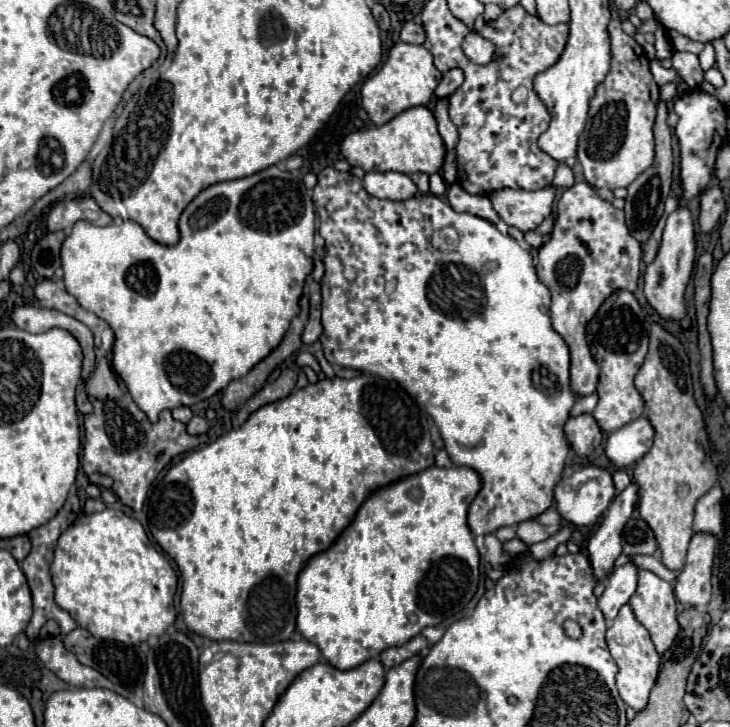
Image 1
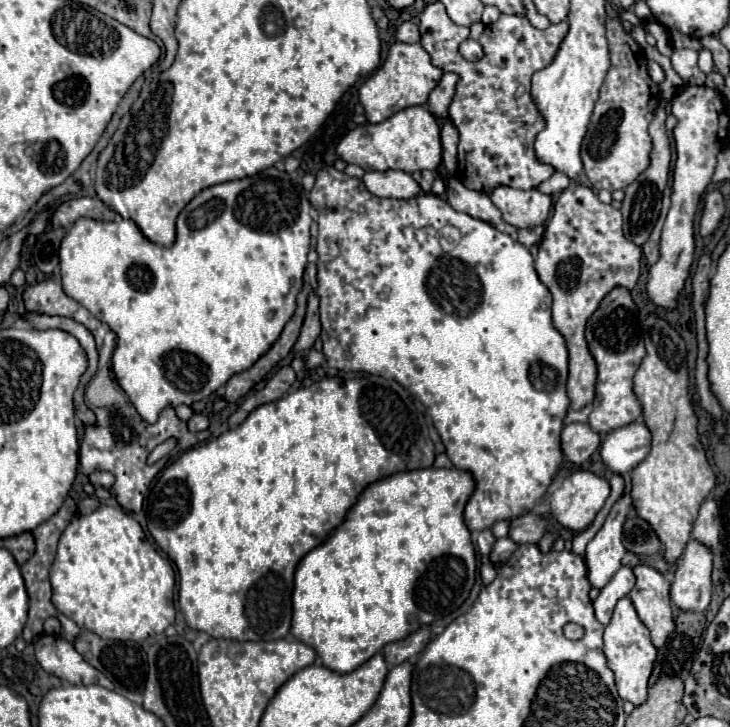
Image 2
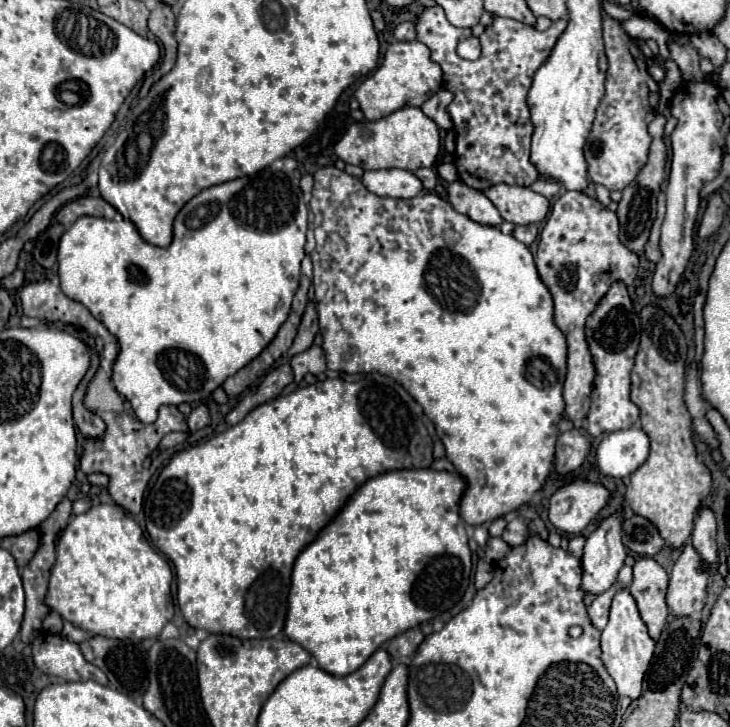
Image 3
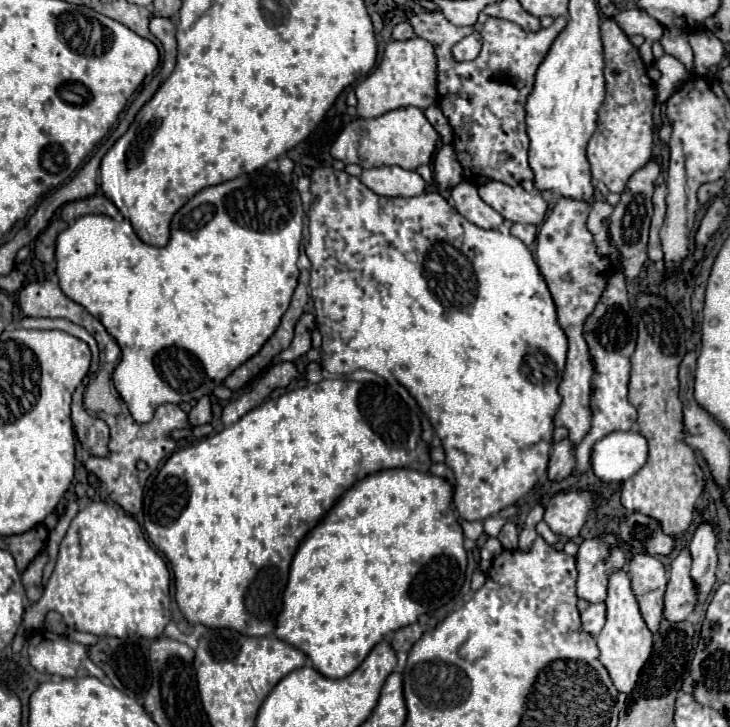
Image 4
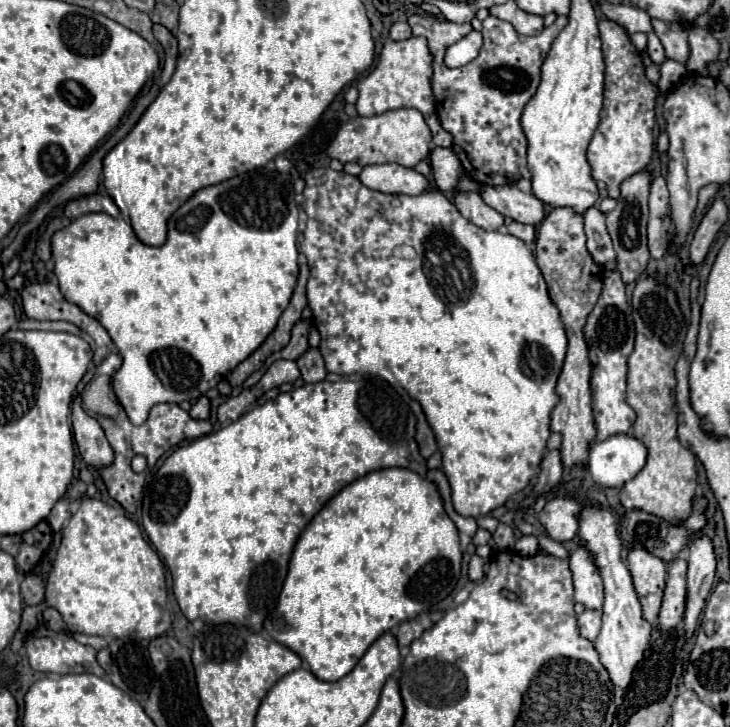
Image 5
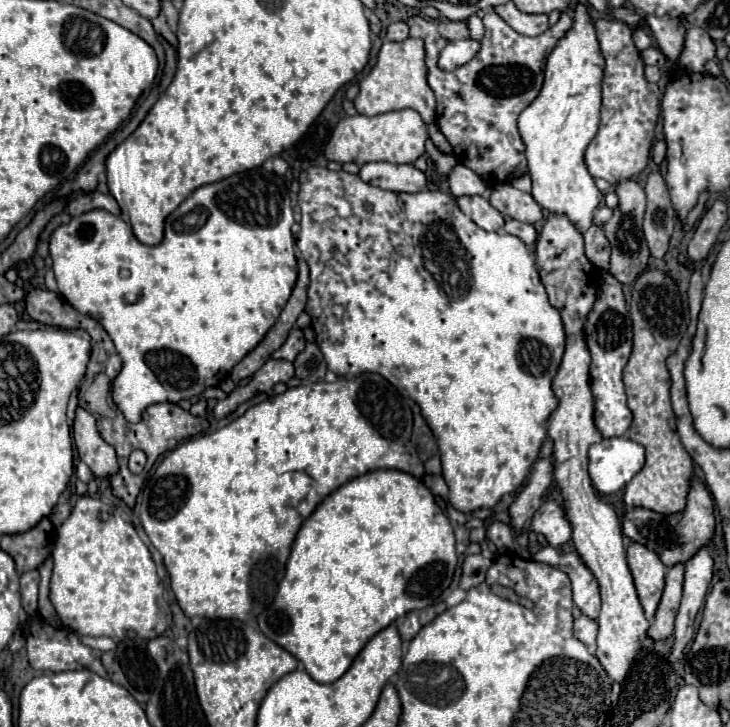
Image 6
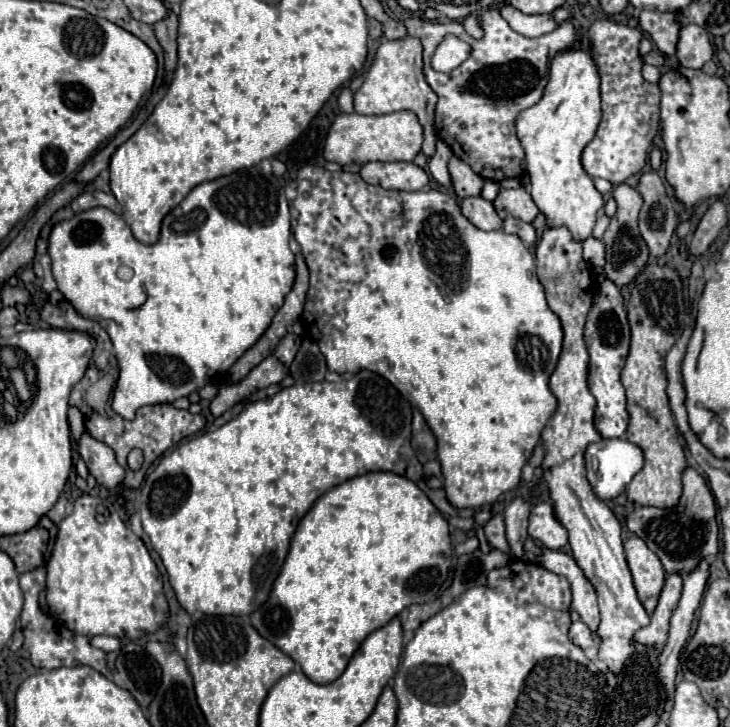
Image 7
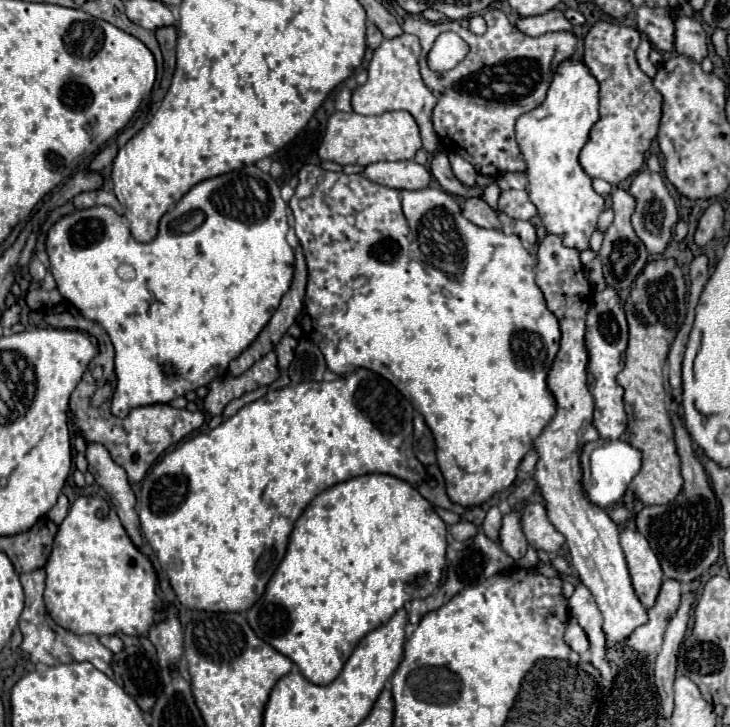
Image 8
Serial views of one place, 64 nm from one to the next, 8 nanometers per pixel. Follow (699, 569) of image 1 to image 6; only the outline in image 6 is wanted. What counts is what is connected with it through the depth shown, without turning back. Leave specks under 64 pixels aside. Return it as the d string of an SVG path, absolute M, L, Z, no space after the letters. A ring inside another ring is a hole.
M676 564L666 574L666 588L664 588L660 606L656 610L654 622L646 632L648 638L664 640L674 632L674 616L678 612L678 604L682 596L682 582L684 582L684 566Z

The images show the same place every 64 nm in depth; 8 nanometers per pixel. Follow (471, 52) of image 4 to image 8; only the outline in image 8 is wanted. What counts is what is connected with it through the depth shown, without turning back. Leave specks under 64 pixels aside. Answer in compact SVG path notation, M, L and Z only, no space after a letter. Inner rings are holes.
M442 32L434 42L432 50L428 52L428 66L430 70L444 72L452 70L458 62L466 58L468 44L454 32Z

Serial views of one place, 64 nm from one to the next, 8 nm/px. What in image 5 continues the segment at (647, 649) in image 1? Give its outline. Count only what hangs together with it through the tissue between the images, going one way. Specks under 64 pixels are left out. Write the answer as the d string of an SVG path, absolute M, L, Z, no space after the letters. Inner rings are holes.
M582 502L582 510L578 514L578 536L582 540L582 546L590 552L602 582L604 582L604 606L602 606L602 630L594 642L600 662L610 674L610 680L626 688L632 680L632 672L636 664L644 658L644 650L650 644L650 632L652 624L644 620L642 608L638 602L638 594L632 584L632 576L622 560L622 542L618 536L614 514L606 508L592 506L590 502Z

